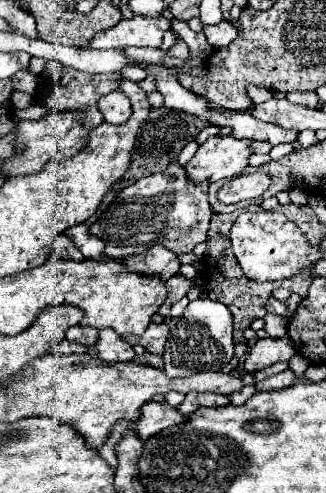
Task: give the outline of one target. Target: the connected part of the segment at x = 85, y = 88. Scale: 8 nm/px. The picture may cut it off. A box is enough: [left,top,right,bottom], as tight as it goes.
[43,71,119,129]

